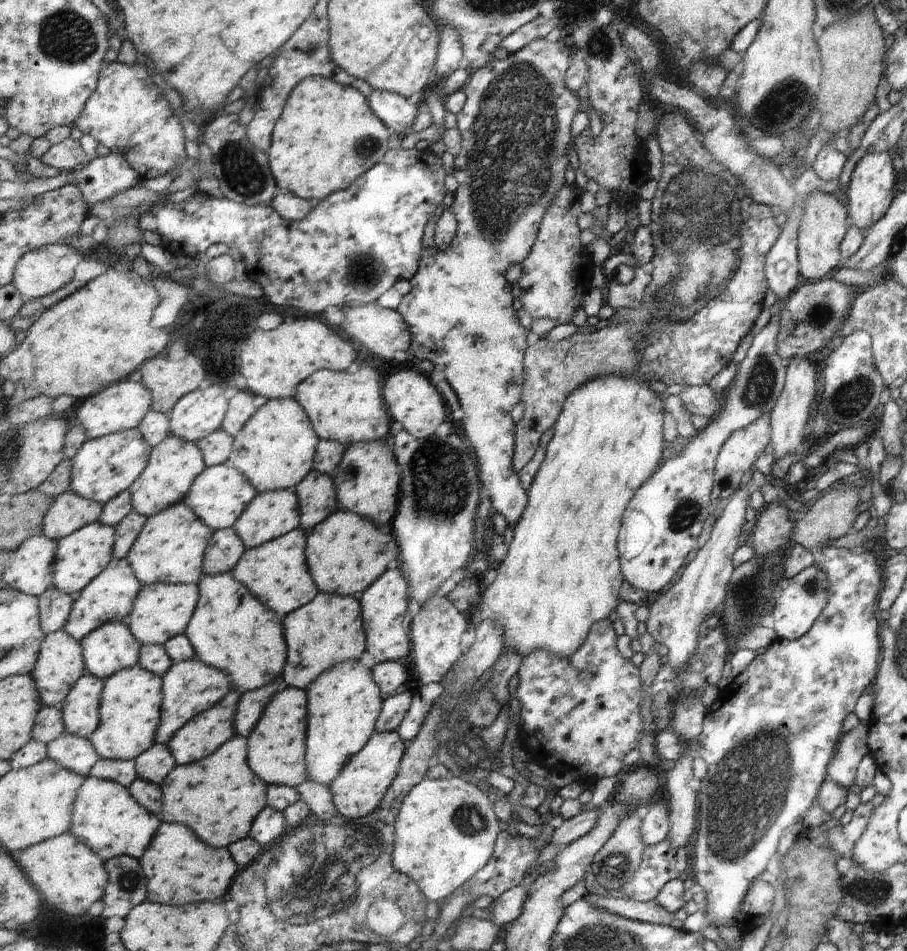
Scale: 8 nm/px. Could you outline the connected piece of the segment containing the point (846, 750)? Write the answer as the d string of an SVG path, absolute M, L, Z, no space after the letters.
M861 722L841 738L834 749L833 759L826 767L826 777L846 792L854 784L857 765L868 753L866 748L867 725Z

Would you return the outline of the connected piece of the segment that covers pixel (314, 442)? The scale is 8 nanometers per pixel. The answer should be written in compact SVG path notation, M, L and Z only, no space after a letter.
M271 399L257 410L234 438L229 463L249 480L257 493L294 490L312 472L320 440L309 416L296 399Z

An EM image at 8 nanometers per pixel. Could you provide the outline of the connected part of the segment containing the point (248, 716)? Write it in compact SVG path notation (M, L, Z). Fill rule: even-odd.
M274 683L254 692L243 693L234 721L236 735L248 740L275 696L277 688Z

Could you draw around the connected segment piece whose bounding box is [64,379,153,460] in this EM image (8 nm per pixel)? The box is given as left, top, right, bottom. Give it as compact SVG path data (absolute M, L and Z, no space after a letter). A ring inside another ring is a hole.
M127 379L114 383L97 395L86 399L78 408L76 422L71 424L68 436L65 438L66 459L75 458L89 439L99 439L114 433L139 428L145 416L152 411L152 405L152 393L141 382L130 382Z

